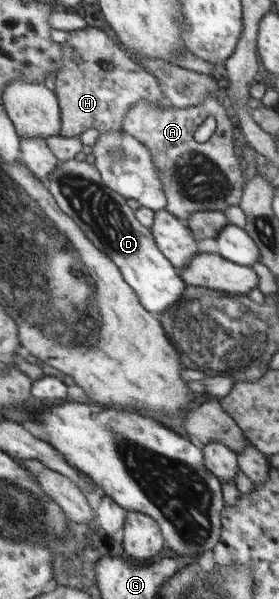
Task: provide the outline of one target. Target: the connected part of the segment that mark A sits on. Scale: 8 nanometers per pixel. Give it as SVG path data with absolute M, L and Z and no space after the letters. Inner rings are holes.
M210 94L188 109L161 106L148 100L137 101L124 117L123 131L151 150L166 191L166 209L176 217L185 220L194 212L223 212L227 207L239 205L246 177L242 177L241 163L238 163L234 153L234 125L216 95ZM208 117L214 117L217 121L216 129L210 140L198 143L194 140L194 133Z

